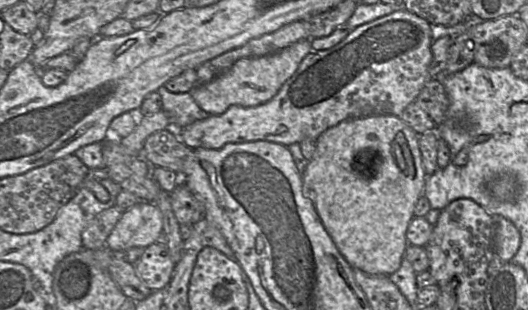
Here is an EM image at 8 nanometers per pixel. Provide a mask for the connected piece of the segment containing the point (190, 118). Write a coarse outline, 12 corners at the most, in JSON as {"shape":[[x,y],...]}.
{"shape":[[157,92],[174,129],[210,116],[190,92]]}

